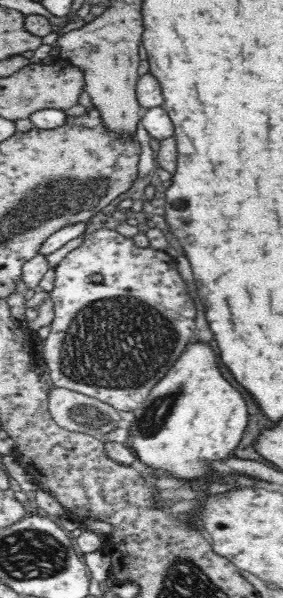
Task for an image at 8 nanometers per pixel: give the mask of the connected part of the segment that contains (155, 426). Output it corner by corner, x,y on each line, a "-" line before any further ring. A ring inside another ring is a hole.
198,342
189,344
188,348
180,355
180,358
174,362
174,366
168,370
168,374
164,375
164,378
150,390
147,400
134,411
135,420
130,422
127,426
129,429
129,441
128,445
134,449
134,453
140,459
145,466
148,466
158,472
162,472
162,475
173,477
175,480
182,479
184,481
190,481
192,479
199,479
205,475
210,475
213,472
208,466
210,461
224,461
224,459
233,456
233,450
238,446
242,434
244,434
244,428
246,428
246,422
248,422
248,400
246,396
232,386
230,380
224,378
224,372
220,368
220,362
218,362
218,352
208,344
208,342

